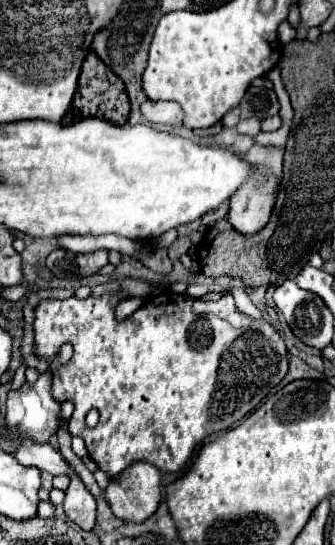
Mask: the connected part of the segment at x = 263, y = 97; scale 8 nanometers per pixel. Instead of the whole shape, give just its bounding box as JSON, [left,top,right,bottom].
[222,88,278,128]

